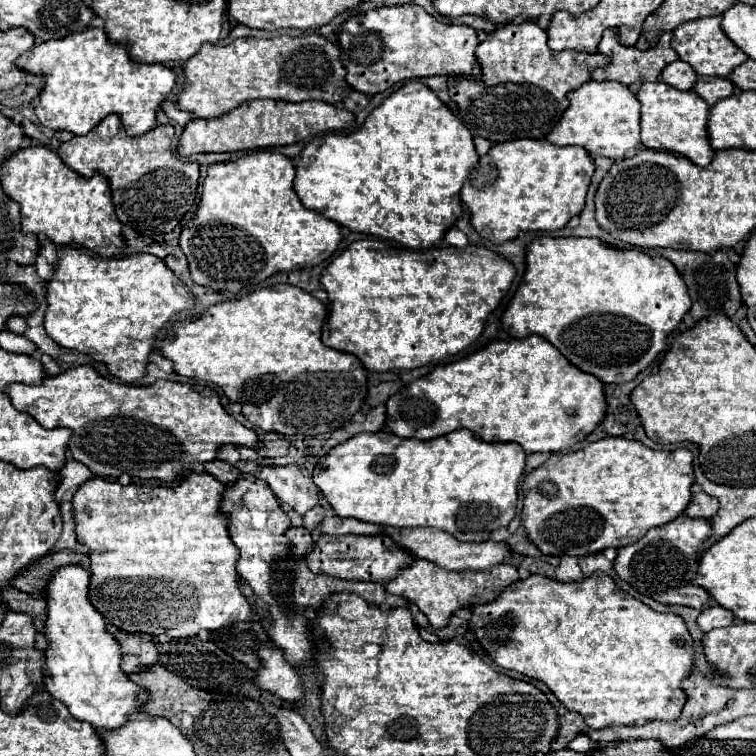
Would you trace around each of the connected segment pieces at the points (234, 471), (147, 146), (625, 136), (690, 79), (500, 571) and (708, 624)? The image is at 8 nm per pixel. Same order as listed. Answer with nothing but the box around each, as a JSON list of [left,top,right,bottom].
[[205,459,241,485],[57,115,199,235],[547,81,641,159],[661,61,697,89],[385,559,519,629],[697,605,735,631]]

